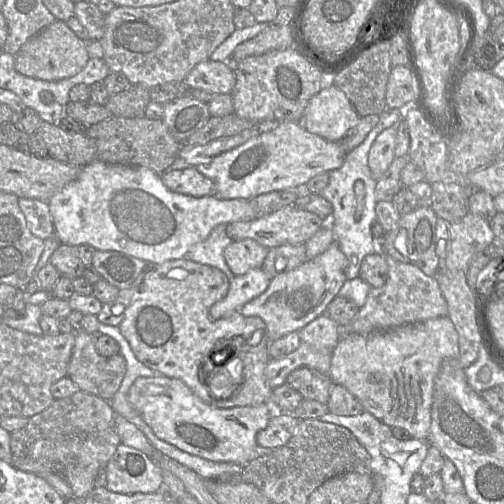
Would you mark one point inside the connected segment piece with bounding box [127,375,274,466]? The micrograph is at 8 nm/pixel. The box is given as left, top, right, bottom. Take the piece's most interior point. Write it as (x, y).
(176, 415)

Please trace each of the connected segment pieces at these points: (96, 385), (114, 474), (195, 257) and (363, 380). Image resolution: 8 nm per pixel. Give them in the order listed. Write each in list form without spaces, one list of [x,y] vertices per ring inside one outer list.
[[[75,332],[67,376],[79,391],[111,401],[126,372],[125,358],[120,354],[101,356],[95,346],[96,334]]]
[[[119,444],[106,464],[106,487],[109,491],[131,495],[163,491],[161,469],[138,449]]]
[[[227,224],[217,225],[204,241],[190,248],[185,258],[218,268],[230,281],[235,275],[229,269],[223,253],[225,248],[233,240],[226,233],[226,225]]]
[[[448,316],[431,318],[421,322],[410,323],[384,331],[372,332],[368,335],[356,333],[342,336],[332,352],[332,359],[329,370],[329,377],[333,384],[339,384],[345,387],[362,405],[363,410],[371,413],[379,421],[391,428],[398,427],[406,430],[411,438],[427,441],[431,425],[431,407],[433,400],[433,389],[435,378],[440,370],[442,362],[447,358],[458,358],[459,356],[459,338],[458,333]]]

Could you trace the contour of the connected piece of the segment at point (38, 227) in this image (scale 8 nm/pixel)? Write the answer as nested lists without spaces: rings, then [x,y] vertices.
[[[19,198],[27,226],[32,234],[42,240],[54,236],[54,225],[47,202],[37,199]]]

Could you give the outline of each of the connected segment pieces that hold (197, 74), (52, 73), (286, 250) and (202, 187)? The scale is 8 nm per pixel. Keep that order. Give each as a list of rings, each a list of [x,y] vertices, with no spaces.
[[[211,59],[199,62],[184,79],[188,88],[205,90],[211,94],[231,94],[235,83],[233,64]]]
[[[56,19],[21,46],[14,56],[14,67],[17,72],[30,78],[60,81],[79,73],[86,66],[89,59],[87,42],[77,37],[65,21]]]
[[[284,244],[270,248],[263,262],[262,269],[272,279],[276,275],[293,270],[307,259],[305,244]]]
[[[196,167],[167,170],[161,175],[161,180],[172,192],[193,197],[216,196],[215,183],[202,175]]]

